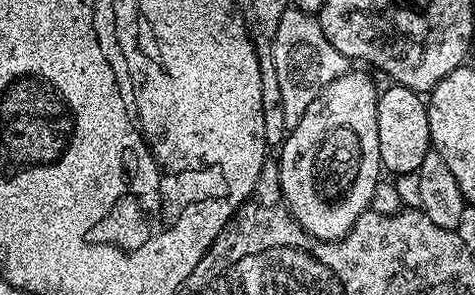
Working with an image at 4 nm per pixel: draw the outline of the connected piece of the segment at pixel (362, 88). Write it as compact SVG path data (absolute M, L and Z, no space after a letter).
M354 69L346 70L343 75L335 77L335 79L318 94L318 99L312 101L312 105L308 105L308 109L304 109L304 117L300 117L298 124L292 128L280 144L282 156L277 156L276 162L278 165L278 180L280 181L280 189L282 190L282 200L286 202L286 207L290 210L290 215L312 237L325 239L327 241L342 239L352 229L352 225L356 225L356 221L361 215L365 213L365 211L370 210L370 202L374 196L374 190L380 186L380 180L383 178L381 175L384 175L384 168L380 161L380 133L376 125L379 94L380 87L377 87L364 72L354 71Z

